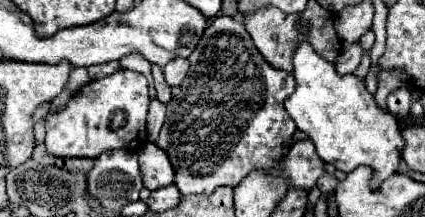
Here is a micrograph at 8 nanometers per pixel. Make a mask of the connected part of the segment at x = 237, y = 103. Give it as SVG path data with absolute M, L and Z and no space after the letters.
M217 16L213 24L205 28L201 42L189 56L189 62L189 76L181 84L181 92L167 102L167 118L157 140L157 146L167 152L175 168L175 186L183 196L209 194L217 186L235 188L251 170L271 168L285 154L283 144L291 144L291 136L297 130L283 106L283 100L295 88L293 76L273 68L261 56L245 26L237 18Z

